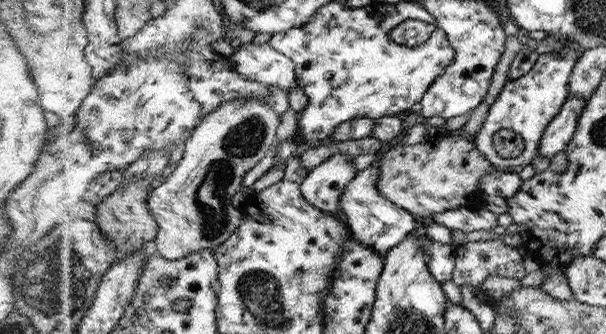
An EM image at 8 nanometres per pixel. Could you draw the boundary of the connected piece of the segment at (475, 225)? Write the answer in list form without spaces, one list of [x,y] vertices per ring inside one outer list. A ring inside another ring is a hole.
[[[459,207],[457,209],[436,213],[431,217],[432,221],[445,225],[450,230],[461,230],[462,232],[487,230],[499,225],[497,214],[482,208]]]

